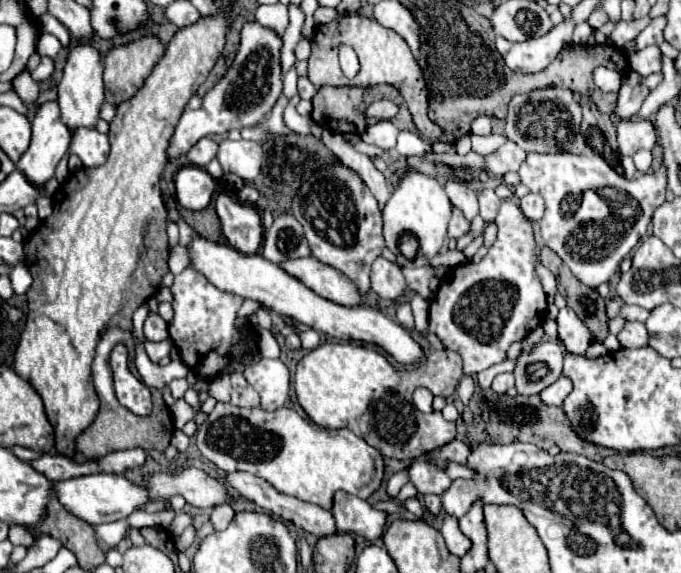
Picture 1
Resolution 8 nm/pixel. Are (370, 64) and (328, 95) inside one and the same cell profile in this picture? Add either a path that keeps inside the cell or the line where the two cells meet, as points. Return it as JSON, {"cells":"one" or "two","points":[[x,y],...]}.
{"cells":"two","points":[[318,88],[326,85],[349,85],[354,87],[391,85],[396,89]]}

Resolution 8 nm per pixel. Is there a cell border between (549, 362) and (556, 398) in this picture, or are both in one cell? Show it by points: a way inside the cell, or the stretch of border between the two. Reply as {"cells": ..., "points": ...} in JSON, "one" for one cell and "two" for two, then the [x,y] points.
{"cells":"two","points":[[538,395],[539,392],[541,392],[541,390],[548,388],[551,384],[553,384],[553,382],[556,382],[562,375]]}

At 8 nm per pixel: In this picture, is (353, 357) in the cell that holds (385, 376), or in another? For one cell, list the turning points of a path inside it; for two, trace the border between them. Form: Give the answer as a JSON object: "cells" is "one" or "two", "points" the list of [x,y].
{"cells":"one","points":[[384,376]]}

